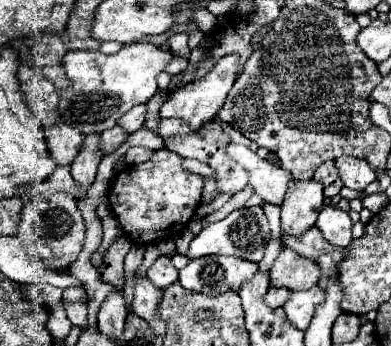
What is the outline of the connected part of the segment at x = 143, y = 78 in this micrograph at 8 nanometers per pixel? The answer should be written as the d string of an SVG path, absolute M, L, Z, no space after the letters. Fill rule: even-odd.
M146 41L124 45L114 55L104 55L100 51L66 53L64 69L72 85L60 91L60 115L68 125L80 129L84 135L112 129L126 111L140 103L148 103L156 95L156 77L164 71L172 57L172 51Z

